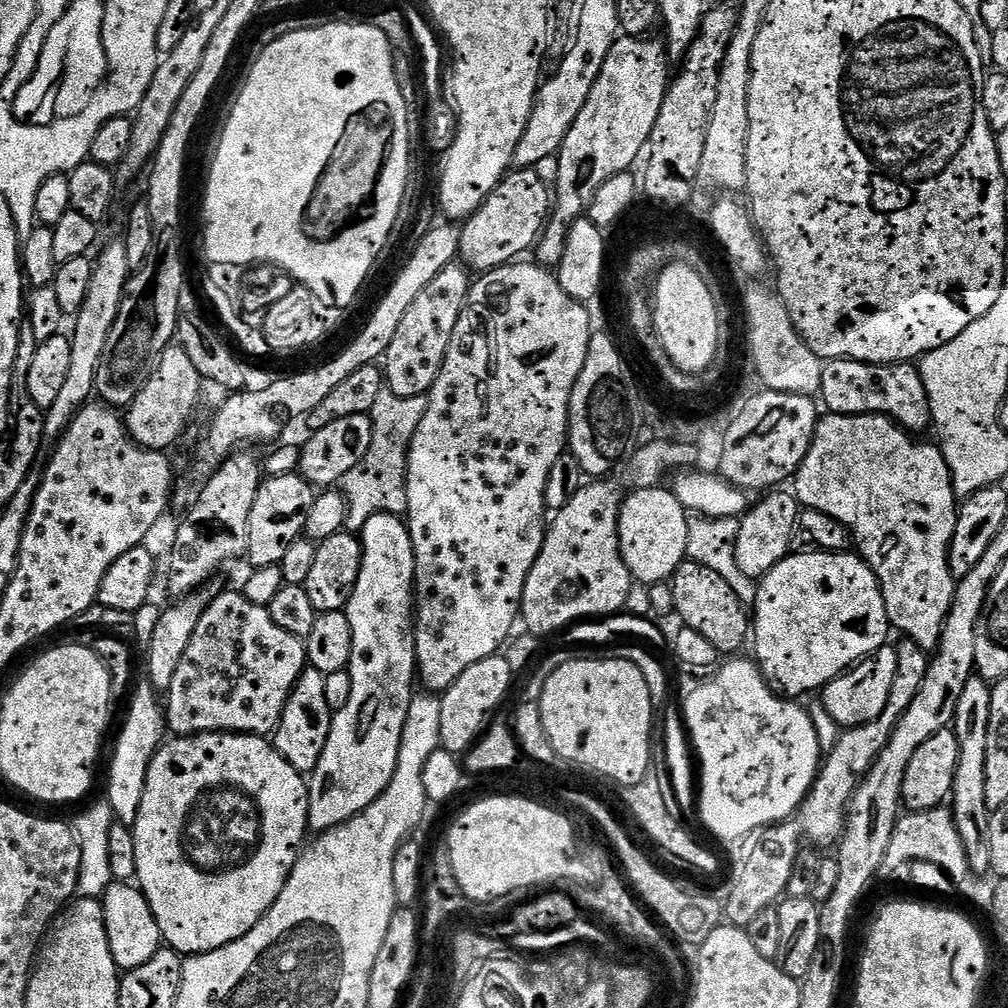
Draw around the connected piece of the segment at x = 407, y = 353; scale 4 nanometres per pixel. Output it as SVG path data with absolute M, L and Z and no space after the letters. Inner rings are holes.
M453 262L414 298L410 310L406 310L406 315L402 317L402 323L398 325L398 330L394 333L394 338L390 341L390 346L386 354L382 357L382 371L386 387L398 398L414 398L415 396L427 396L428 391L434 386L438 374L444 365L444 359L448 353L448 347L454 334L454 326L458 326L458 318L468 301L468 291L472 289L474 283L469 269L463 263Z

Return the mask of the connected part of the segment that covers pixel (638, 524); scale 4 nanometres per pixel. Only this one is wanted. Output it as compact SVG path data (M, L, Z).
M660 486L637 488L631 494L625 495L620 505L620 517L618 518L618 538L620 539L620 553L628 567L633 581L646 585L662 584L671 581L678 566L683 564L687 552L687 536L690 516L686 509L680 505L675 491Z

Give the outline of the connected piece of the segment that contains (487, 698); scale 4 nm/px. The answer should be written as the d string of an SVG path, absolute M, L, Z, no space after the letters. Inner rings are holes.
M497 654L490 658L482 658L482 662L474 662L448 691L439 697L442 726L440 727L440 747L443 751L453 754L467 753L468 749L484 735L492 711L504 700L514 680L514 673L510 670L507 655Z

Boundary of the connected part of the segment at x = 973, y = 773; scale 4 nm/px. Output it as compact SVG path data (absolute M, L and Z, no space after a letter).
M976 674L970 682L966 682L966 690L958 700L954 731L958 738L960 753L958 766L955 768L954 786L950 797L952 816L958 827L959 837L966 848L967 860L971 870L977 876L991 871L990 862L990 830L991 813L986 806L986 746L990 734L990 718L992 717L992 688L989 681Z

